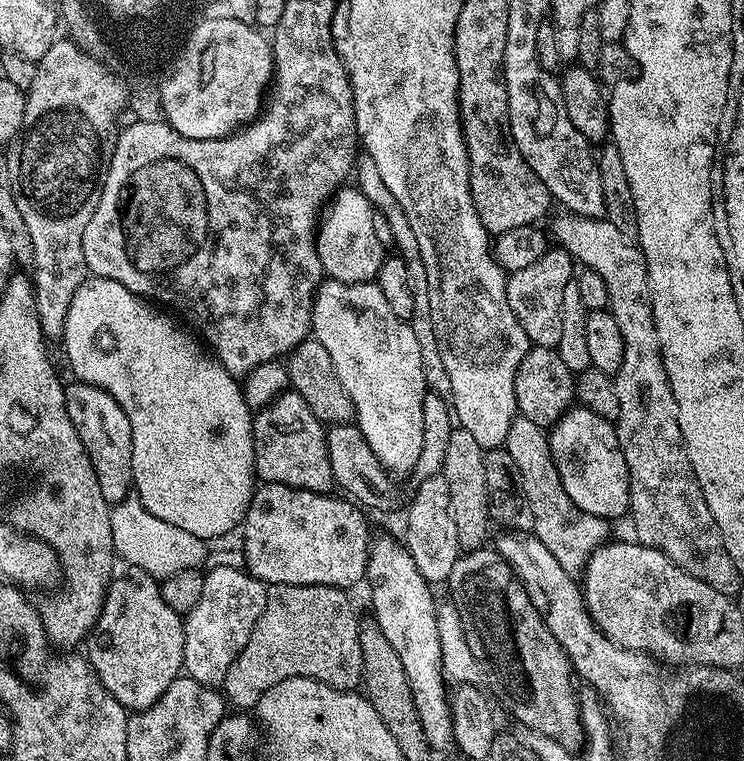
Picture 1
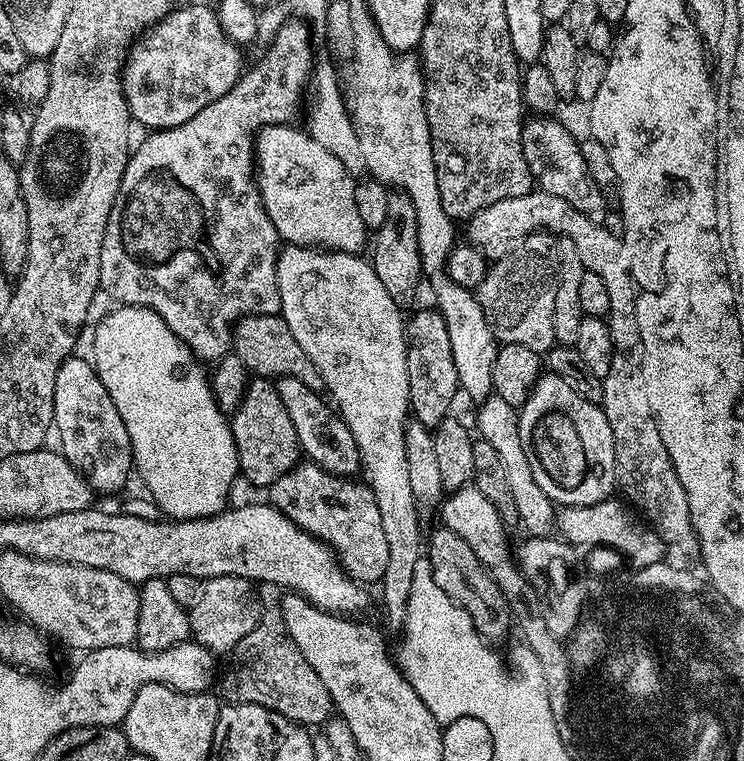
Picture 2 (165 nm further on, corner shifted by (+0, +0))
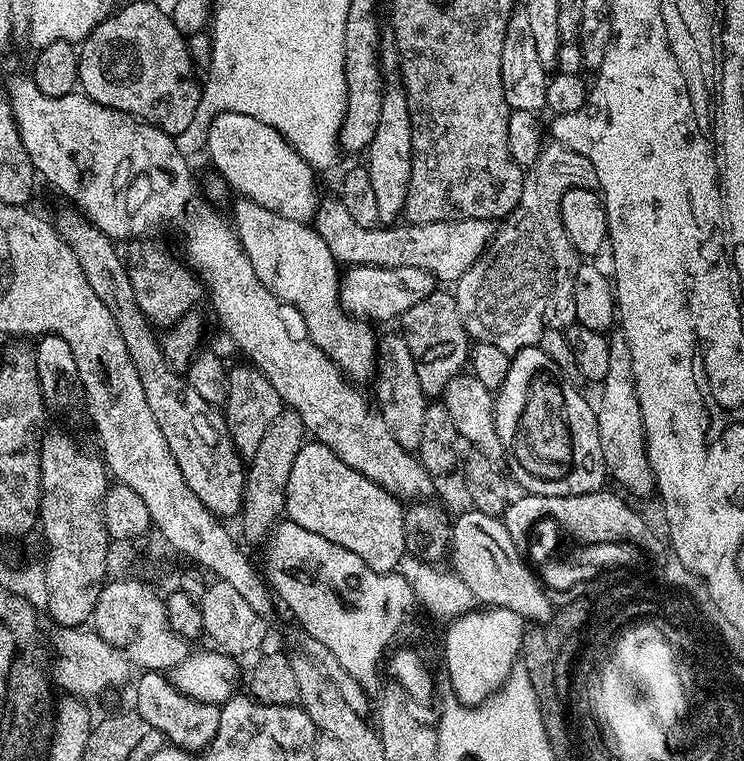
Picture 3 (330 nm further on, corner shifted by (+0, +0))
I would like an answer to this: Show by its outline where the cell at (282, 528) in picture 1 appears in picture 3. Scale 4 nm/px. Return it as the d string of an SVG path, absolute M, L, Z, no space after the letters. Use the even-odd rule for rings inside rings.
M305 442L298 450L286 482L283 511L287 519L306 526L308 532L322 534L324 540L338 542L362 558L372 572L397 571L405 559L404 510L405 505L393 493L358 470L350 470L334 450L315 442Z

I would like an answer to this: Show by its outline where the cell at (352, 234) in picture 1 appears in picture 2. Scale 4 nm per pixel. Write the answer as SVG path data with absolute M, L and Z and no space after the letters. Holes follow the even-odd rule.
M272 124L256 134L254 159L258 187L266 214L270 222L274 222L274 230L278 230L281 241L292 246L363 253L370 232L364 227L354 202L357 181L330 150L314 142L303 127L296 127Z

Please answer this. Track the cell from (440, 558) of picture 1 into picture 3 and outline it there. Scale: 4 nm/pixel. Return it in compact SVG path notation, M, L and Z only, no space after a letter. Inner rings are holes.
M403 335L379 337L376 346L375 384L374 404L382 422L386 422L386 430L394 434L398 446L402 446L407 452L415 453L422 442L423 419L430 400L424 395L422 386L418 382L418 374L414 371L414 358L410 358L410 346L406 346Z

